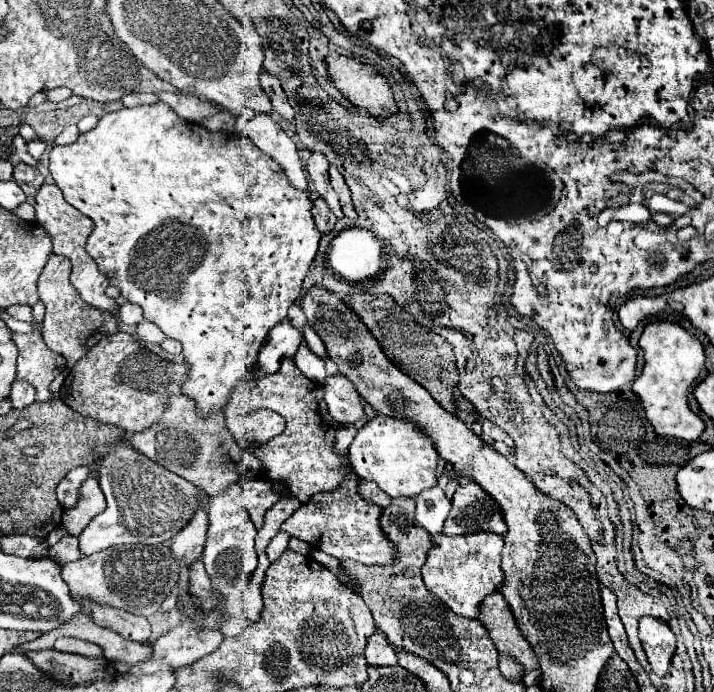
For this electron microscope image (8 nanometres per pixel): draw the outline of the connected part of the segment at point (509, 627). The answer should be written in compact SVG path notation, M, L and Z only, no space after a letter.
M499 592L489 594L483 600L483 606L479 606L477 620L487 628L489 636L495 642L499 652L511 654L515 658L515 662L521 662L525 672L531 672L537 668L537 658L531 652L529 642L519 632L507 602L503 602L503 600L505 598Z

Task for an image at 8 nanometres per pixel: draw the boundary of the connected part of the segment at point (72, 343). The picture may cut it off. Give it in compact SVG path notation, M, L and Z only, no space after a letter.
M51 254L51 258L47 260L47 264L37 280L37 292L39 292L39 300L45 306L45 320L43 320L45 344L53 352L59 352L61 356L65 356L67 366L75 366L87 354L89 348L93 348L101 338L119 332L119 328L117 328L117 318L113 314L101 312L101 310L89 306L87 302L83 302L79 292L71 286L69 274L71 274L69 258Z

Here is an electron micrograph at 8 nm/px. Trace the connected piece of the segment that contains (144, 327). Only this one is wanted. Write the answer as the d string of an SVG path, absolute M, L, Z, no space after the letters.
M143 320L139 326L137 326L137 338L145 344L161 344L165 340L165 334L149 320Z

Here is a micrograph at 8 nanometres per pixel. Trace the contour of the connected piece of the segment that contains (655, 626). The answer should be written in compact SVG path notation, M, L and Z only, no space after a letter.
M643 616L639 620L639 640L653 674L665 676L675 654L675 634L665 622L651 616Z

